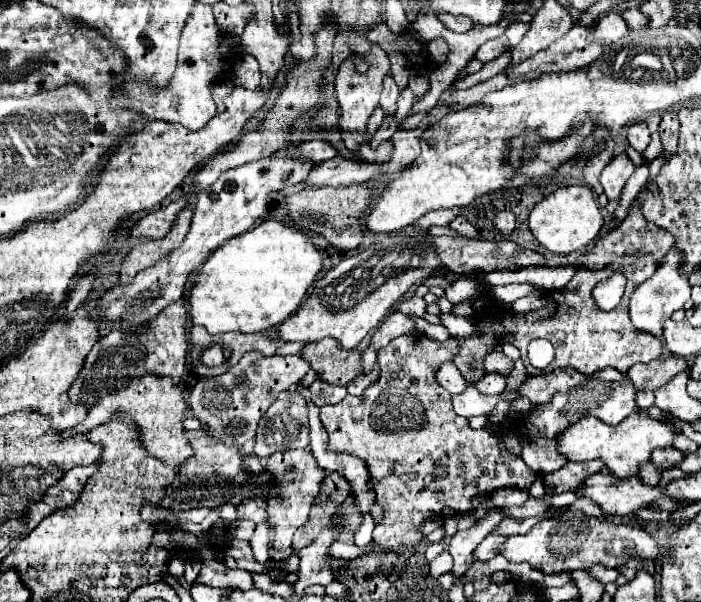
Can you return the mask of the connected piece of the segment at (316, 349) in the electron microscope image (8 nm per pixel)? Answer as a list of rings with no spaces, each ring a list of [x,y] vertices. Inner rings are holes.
[[[335,339],[309,343],[303,349],[303,357],[309,357],[311,367],[323,381],[335,385],[347,385],[363,371],[361,353],[357,349],[341,349]]]

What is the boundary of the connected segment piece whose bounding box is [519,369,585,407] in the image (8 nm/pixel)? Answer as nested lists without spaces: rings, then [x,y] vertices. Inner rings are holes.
[[[555,369],[545,375],[531,375],[521,385],[519,393],[533,401],[533,407],[551,403],[555,393],[567,393],[575,385],[579,385],[585,379],[583,373],[575,369]]]

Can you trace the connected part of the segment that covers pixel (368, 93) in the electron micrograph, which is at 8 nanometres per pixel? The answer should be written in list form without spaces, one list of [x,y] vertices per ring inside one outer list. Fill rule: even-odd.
[[[373,49],[373,53],[369,53],[369,63],[371,69],[363,75],[353,73],[353,61],[343,61],[339,67],[339,73],[335,77],[335,95],[339,101],[339,109],[341,109],[341,117],[339,117],[339,129],[343,133],[367,133],[367,125],[369,125],[369,117],[373,115],[373,111],[379,107],[379,95],[383,89],[383,79],[389,75],[389,57],[385,53],[377,53],[377,49]]]

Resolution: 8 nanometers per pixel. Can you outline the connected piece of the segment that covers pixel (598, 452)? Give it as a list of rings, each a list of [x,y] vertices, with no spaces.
[[[633,413],[633,417],[627,417],[621,421],[621,425],[607,425],[597,417],[583,417],[577,421],[577,425],[571,425],[557,437],[559,451],[569,461],[591,461],[591,459],[603,459],[607,469],[611,473],[617,473],[617,477],[633,477],[633,473],[639,473],[641,463],[647,463],[651,459],[653,449],[657,447],[671,447],[675,439],[675,431],[657,419],[651,419],[645,413]]]

